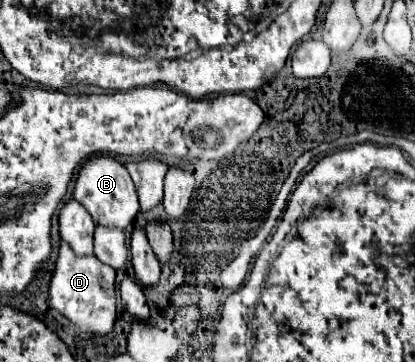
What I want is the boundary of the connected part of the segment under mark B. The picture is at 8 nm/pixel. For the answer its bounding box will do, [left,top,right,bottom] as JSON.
[74,155,140,229]

